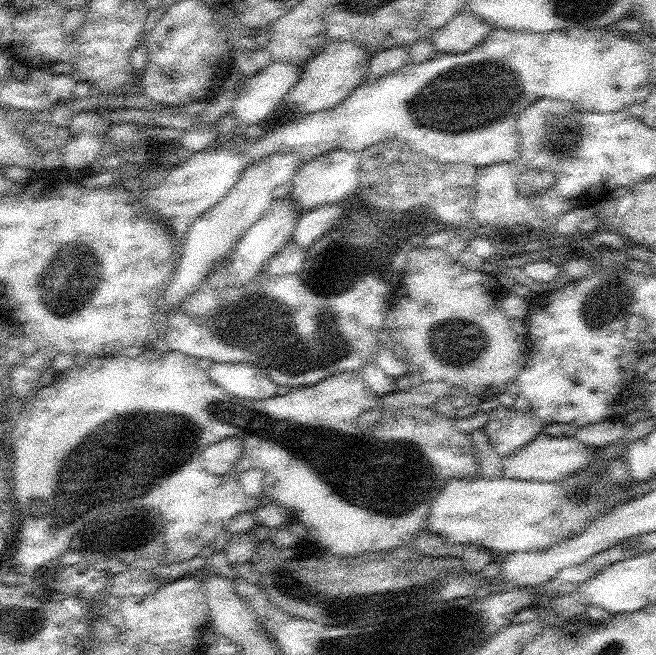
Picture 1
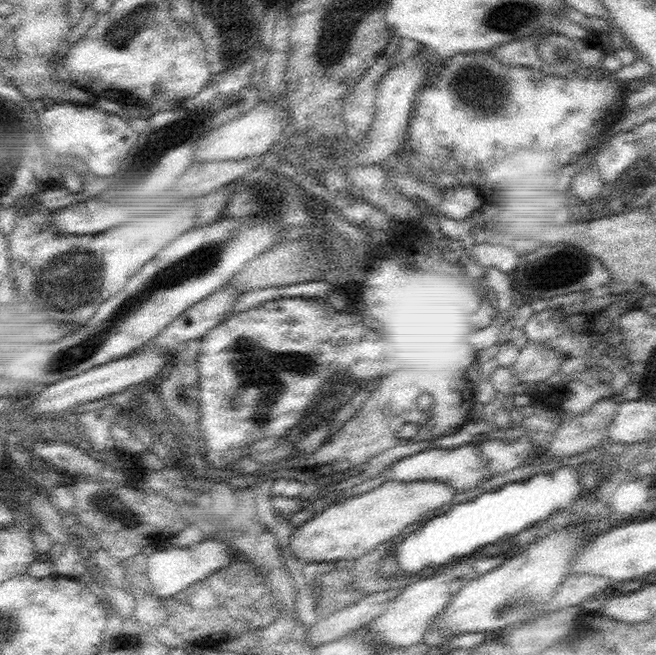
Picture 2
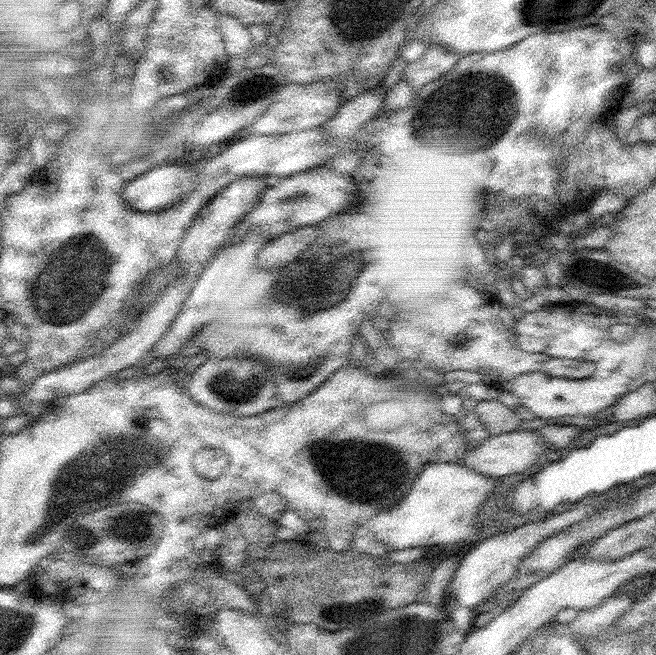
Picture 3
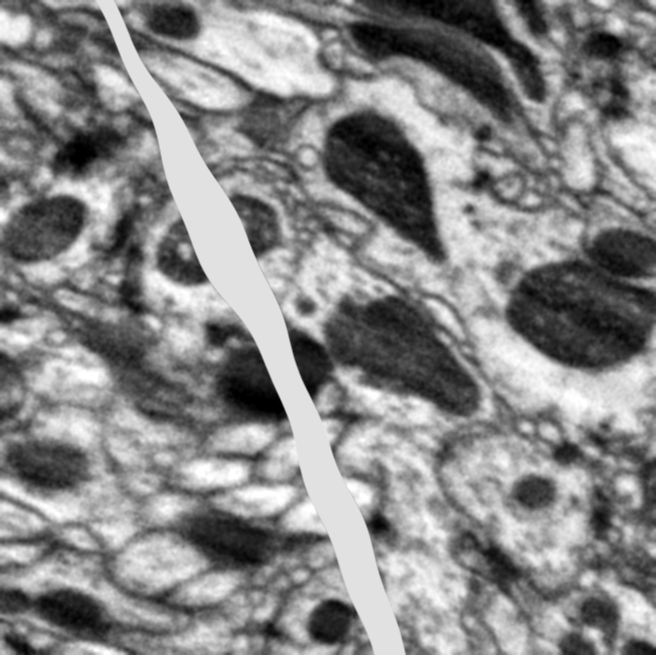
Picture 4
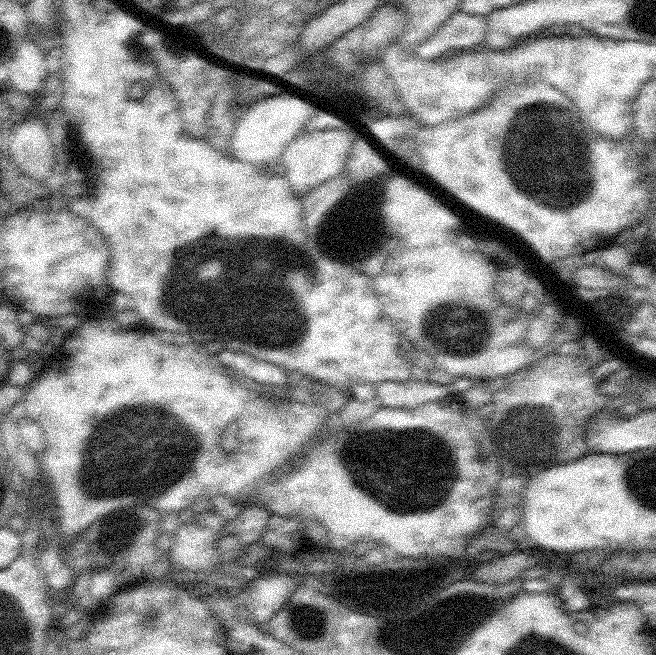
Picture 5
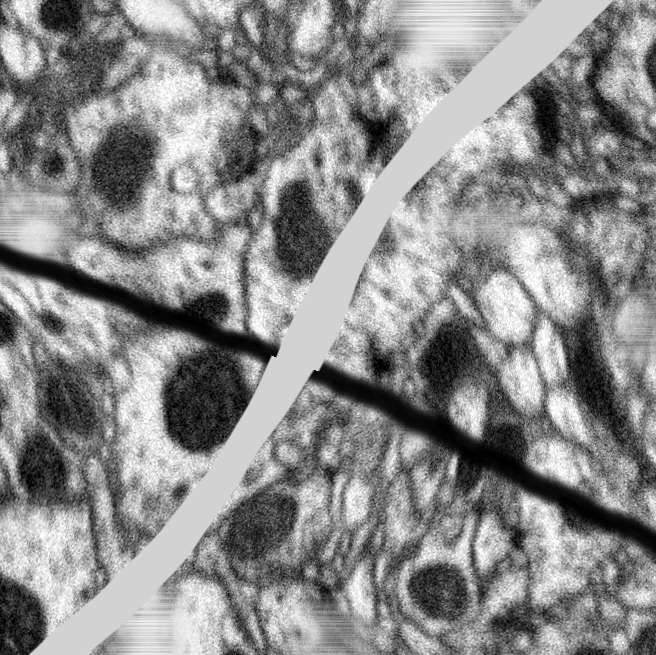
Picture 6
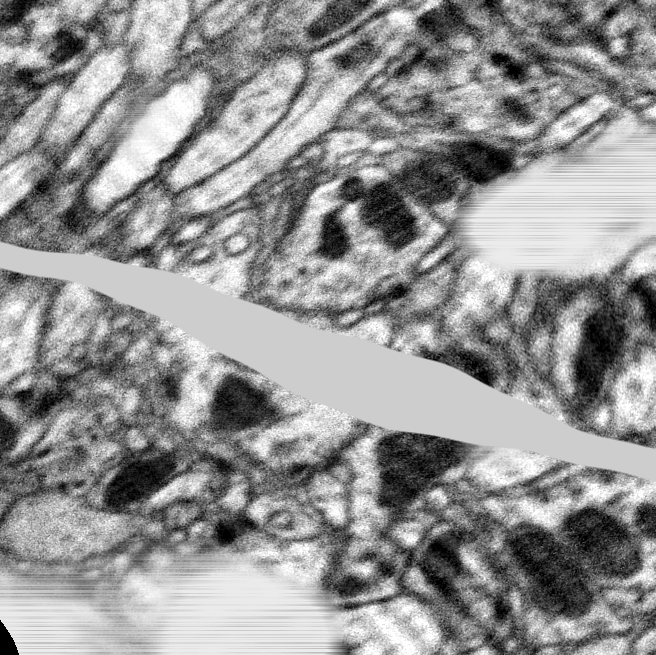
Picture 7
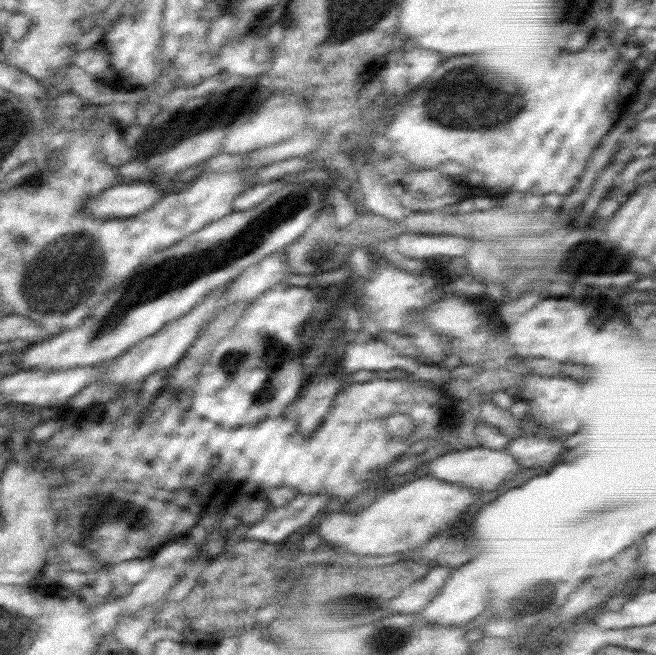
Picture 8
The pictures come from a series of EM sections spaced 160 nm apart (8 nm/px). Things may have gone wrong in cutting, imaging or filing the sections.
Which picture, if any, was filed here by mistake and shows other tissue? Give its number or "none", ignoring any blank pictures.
none

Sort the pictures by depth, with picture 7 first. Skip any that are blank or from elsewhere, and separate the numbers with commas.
7, 2, 8, 3, 1, 4, 5, 6

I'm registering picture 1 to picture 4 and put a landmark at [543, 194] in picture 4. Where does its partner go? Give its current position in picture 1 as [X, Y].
[221, 539]

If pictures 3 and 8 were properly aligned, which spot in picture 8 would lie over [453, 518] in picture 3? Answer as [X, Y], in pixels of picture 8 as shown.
[469, 520]

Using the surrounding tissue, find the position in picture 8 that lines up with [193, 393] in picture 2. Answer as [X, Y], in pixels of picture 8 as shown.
[199, 387]

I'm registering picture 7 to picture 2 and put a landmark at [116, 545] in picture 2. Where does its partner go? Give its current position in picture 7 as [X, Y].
[442, 37]

